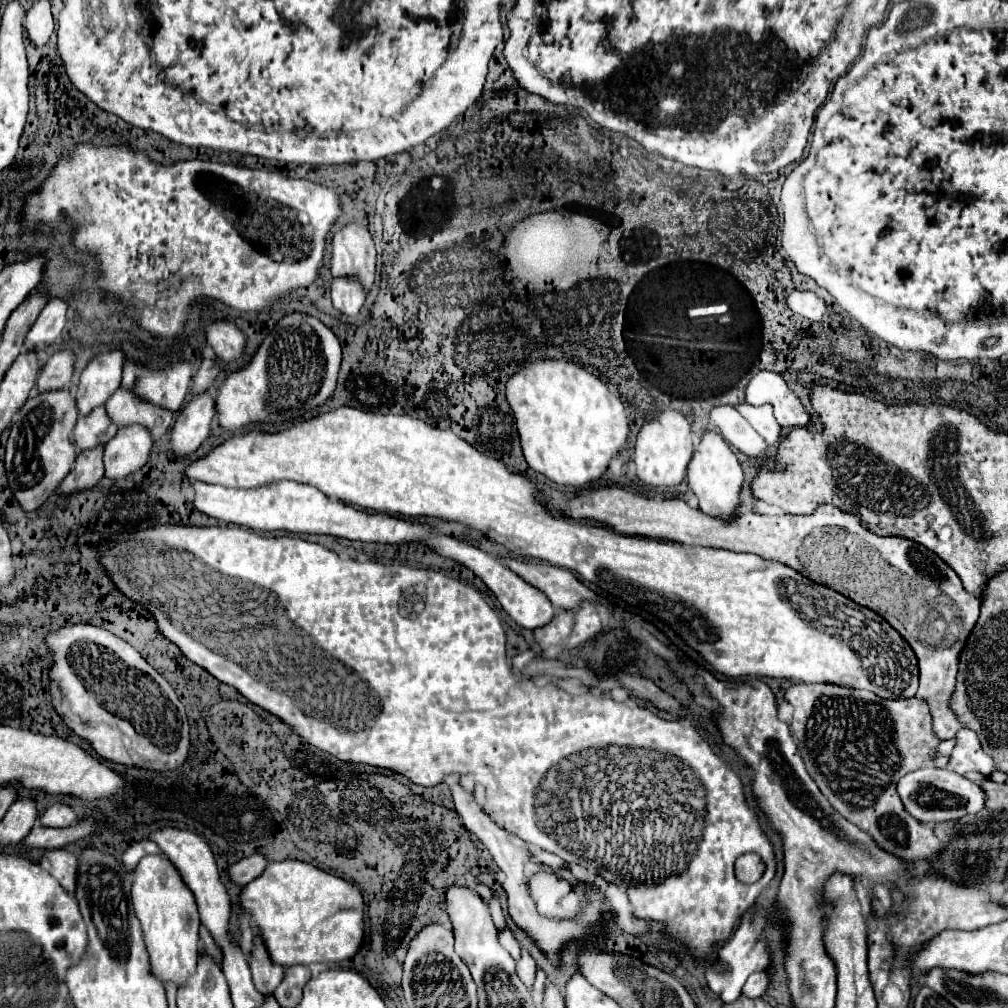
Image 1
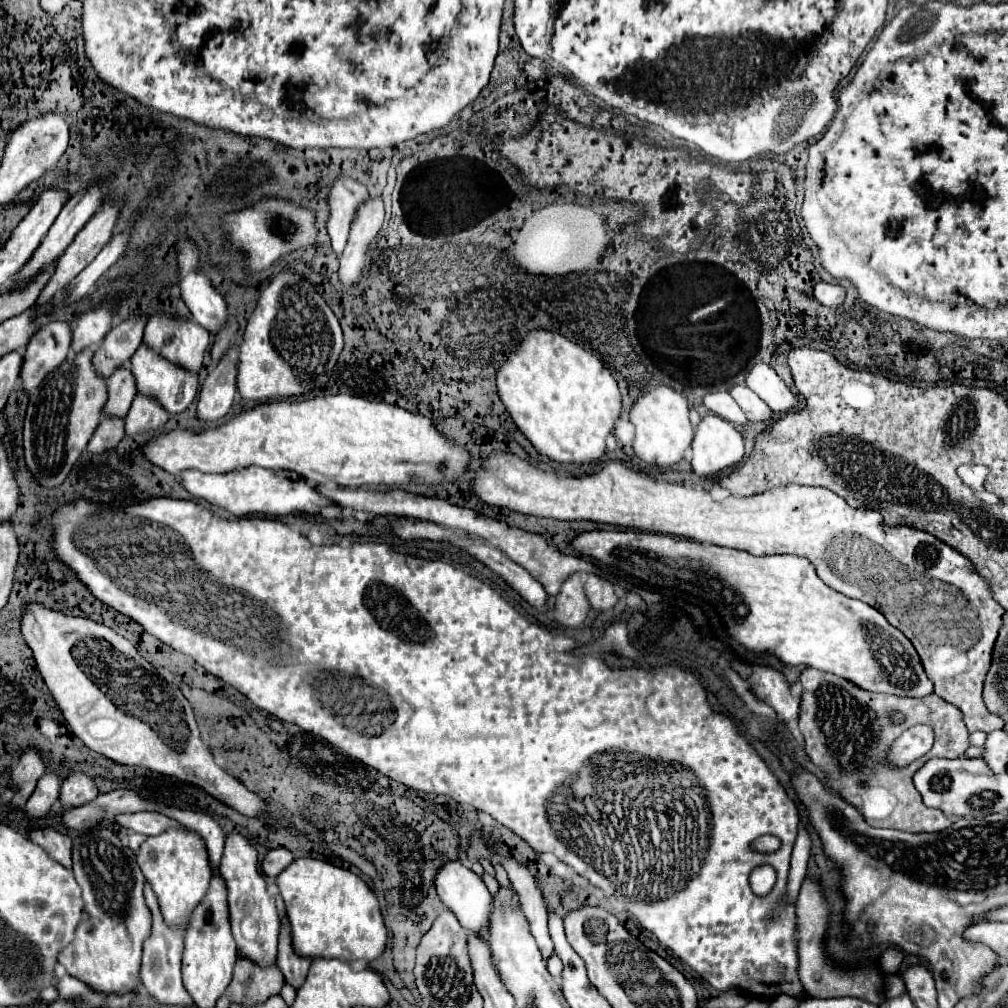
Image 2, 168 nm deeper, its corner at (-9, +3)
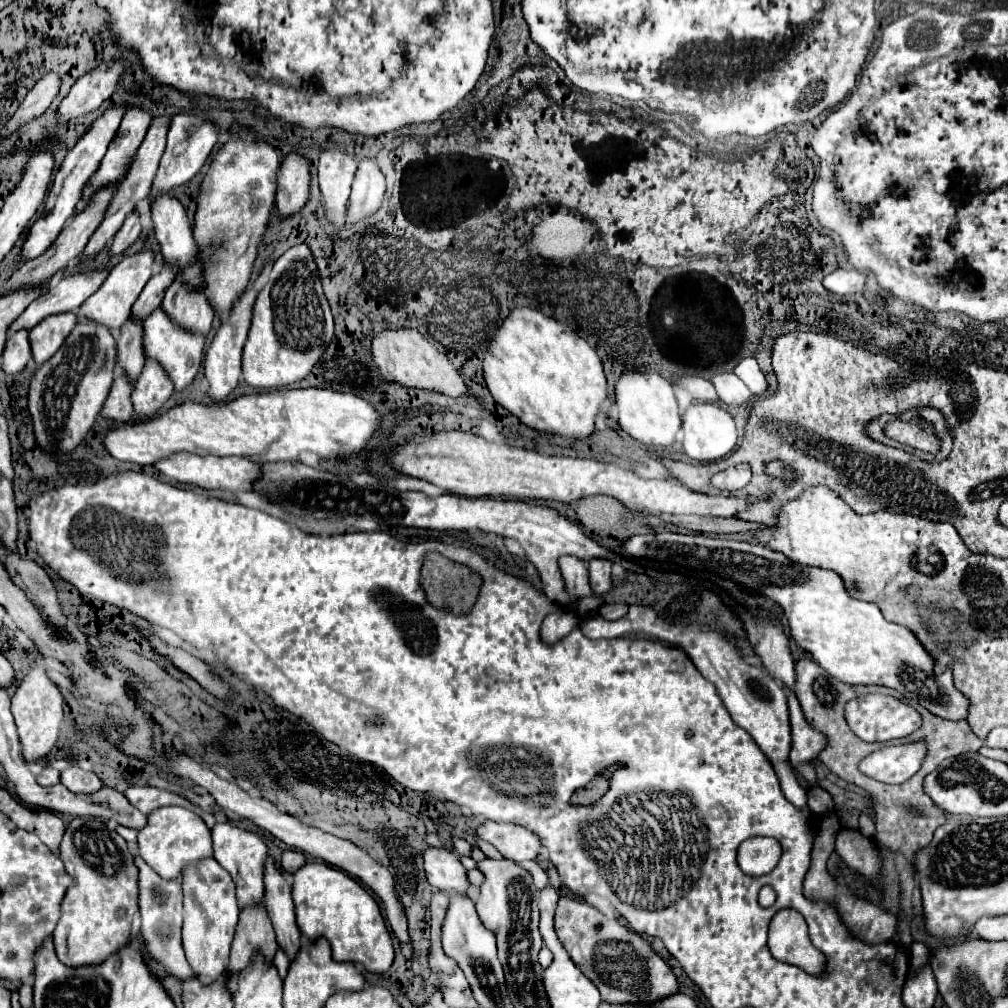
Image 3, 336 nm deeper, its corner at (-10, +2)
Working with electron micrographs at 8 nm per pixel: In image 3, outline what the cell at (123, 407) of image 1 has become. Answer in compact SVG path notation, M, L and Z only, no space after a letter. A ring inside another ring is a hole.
M157 308L151 312L151 316L143 322L143 348L145 348L145 358L155 358L171 378L175 392L183 392L195 378L201 358L203 358L203 338L195 332L179 328L175 322L167 318L167 314Z

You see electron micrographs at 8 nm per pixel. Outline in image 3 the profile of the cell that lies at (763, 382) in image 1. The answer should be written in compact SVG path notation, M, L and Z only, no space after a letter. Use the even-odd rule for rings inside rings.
M745 358L737 368L735 368L735 374L747 384L747 388L751 392L755 392L757 396L763 396L767 392L767 378L765 374L761 372L759 364L755 358Z

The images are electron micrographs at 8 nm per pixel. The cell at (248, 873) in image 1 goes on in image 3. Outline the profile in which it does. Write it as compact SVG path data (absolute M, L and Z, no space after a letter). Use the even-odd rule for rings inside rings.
M285 850L281 854L281 868L289 874L293 874L297 868L301 868L305 864L305 856L297 850Z

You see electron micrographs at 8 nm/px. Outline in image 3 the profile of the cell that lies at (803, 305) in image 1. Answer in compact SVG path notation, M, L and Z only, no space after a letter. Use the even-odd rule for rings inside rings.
M835 270L829 276L825 276L823 286L837 296L851 296L863 290L865 278L867 276L857 270Z

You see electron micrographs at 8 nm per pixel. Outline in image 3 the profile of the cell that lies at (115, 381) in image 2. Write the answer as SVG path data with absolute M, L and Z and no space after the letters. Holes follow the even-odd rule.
M131 318L121 326L117 334L117 364L131 382L139 378L143 366L145 366L145 356L143 356L143 344L141 344L141 324L131 322Z

